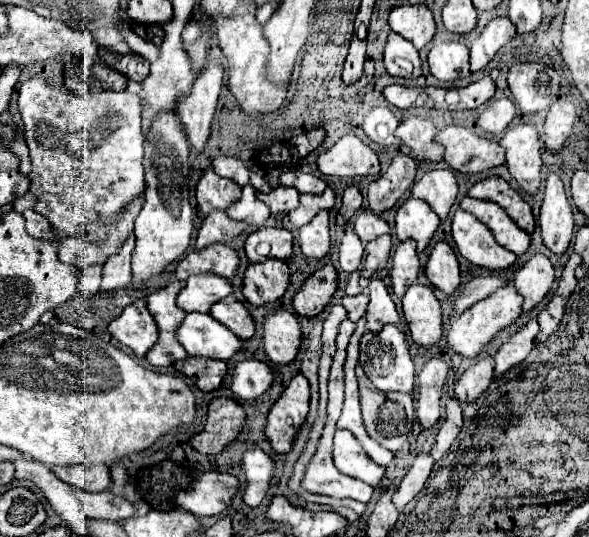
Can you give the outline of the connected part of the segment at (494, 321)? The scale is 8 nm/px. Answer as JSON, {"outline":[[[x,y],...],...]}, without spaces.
{"outline":[[[508,282],[508,284],[504,284],[502,288],[498,288],[494,294],[490,294],[488,298],[476,302],[476,304],[470,306],[466,312],[462,312],[458,318],[454,318],[454,320],[450,322],[446,340],[448,340],[448,344],[450,344],[458,354],[468,356],[468,358],[474,358],[474,356],[482,350],[482,346],[494,338],[496,332],[500,332],[502,328],[510,326],[510,324],[520,316],[520,312],[522,312],[520,306],[522,306],[522,296],[518,296],[516,288]]]}

